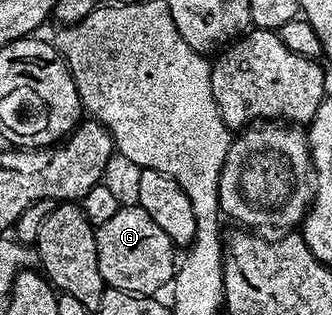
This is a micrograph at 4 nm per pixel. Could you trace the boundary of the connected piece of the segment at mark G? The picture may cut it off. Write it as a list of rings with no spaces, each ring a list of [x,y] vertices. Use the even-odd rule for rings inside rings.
[[[138,205],[131,206],[121,206],[120,211],[114,213],[110,221],[106,221],[106,225],[96,228],[98,269],[102,269],[102,277],[108,287],[116,287],[119,291],[131,291],[133,295],[152,297],[160,293],[156,291],[162,290],[163,287],[165,290],[171,284],[178,266],[178,251],[170,241],[170,237],[166,237],[166,233],[162,233],[160,226],[151,219],[150,213],[146,213],[146,209]]]

